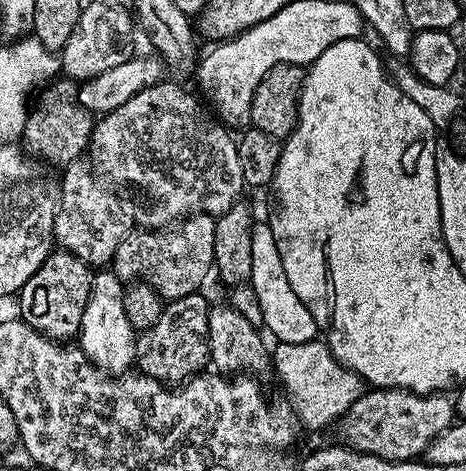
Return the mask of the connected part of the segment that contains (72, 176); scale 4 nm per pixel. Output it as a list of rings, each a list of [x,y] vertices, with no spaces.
[[[160,81],[135,93],[126,104],[113,112],[102,114],[93,128],[91,156],[97,162],[98,169],[105,174],[106,181],[119,194],[129,198],[133,206],[133,219],[137,223],[133,223],[120,197],[97,180],[96,173],[85,161],[71,163],[64,168],[55,239],[60,250],[75,253],[75,257],[94,269],[112,264],[119,245],[123,245],[135,224],[141,229],[169,229],[194,215],[223,215],[242,198],[241,190],[246,190],[243,168],[239,165],[238,140],[229,136],[232,135],[230,128],[214,118],[196,94],[193,96],[187,88],[167,82]]]

